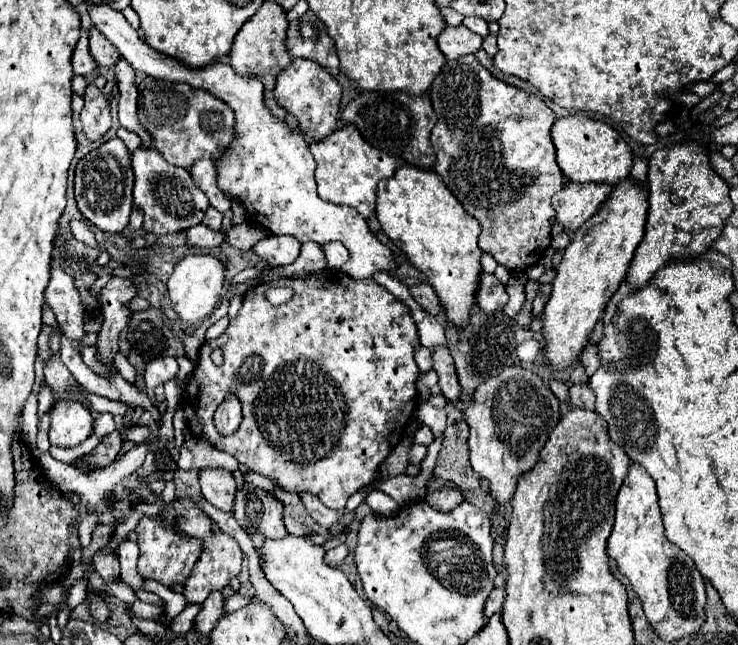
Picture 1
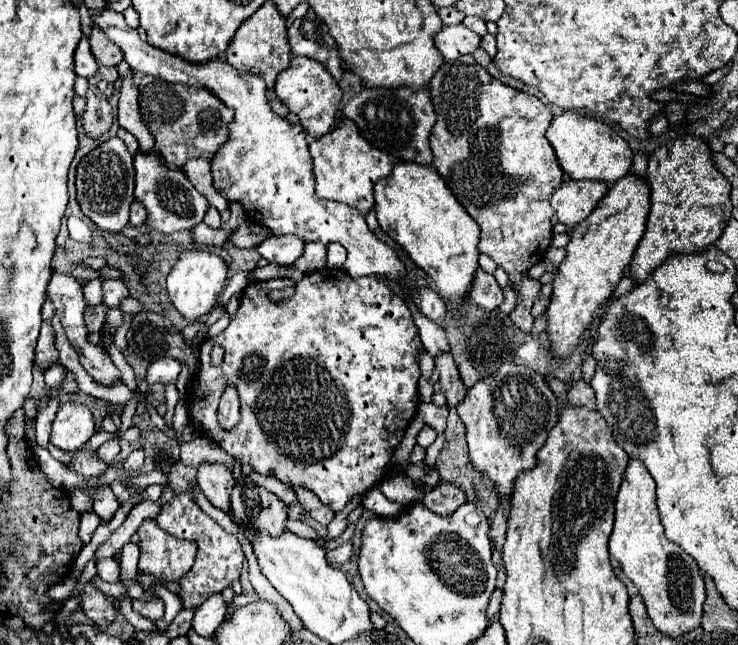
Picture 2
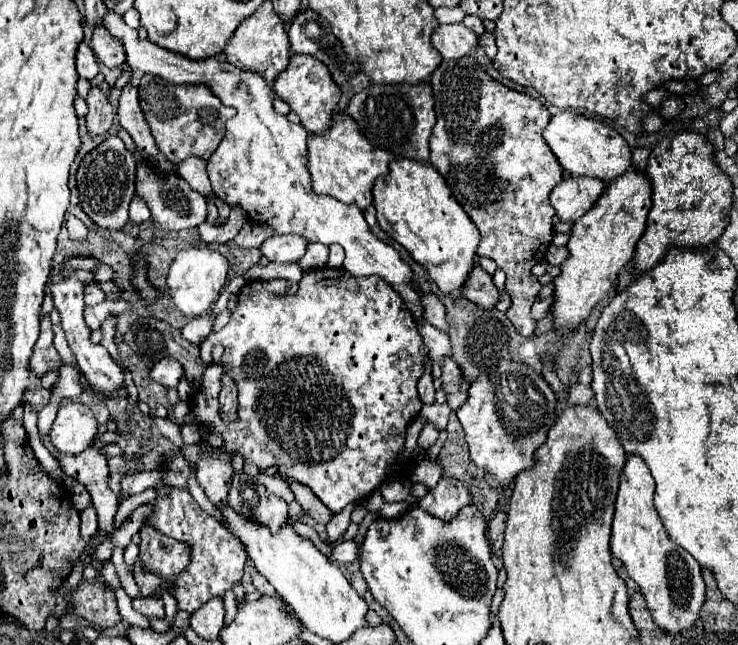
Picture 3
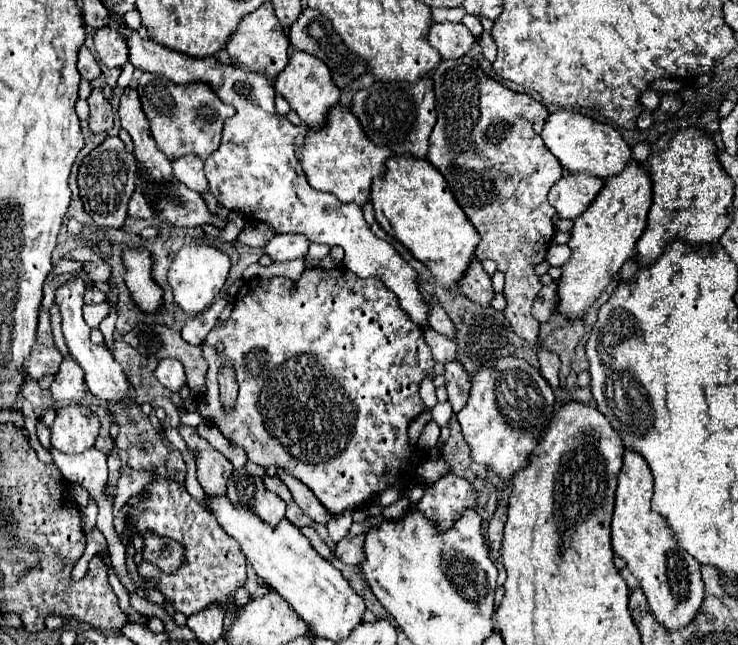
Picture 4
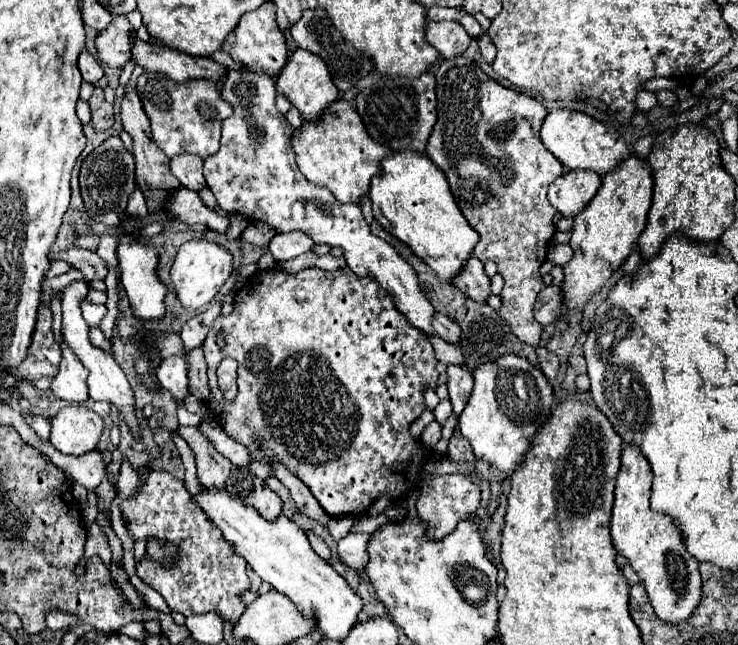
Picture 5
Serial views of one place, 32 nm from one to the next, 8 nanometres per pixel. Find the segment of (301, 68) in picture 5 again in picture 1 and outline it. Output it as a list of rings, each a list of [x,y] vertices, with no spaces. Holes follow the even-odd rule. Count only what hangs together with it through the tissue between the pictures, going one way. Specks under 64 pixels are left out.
[[[292,60],[282,74],[276,78],[276,88],[274,88],[274,98],[278,106],[282,106],[288,114],[292,114],[298,120],[298,128],[308,142],[320,142],[332,130],[336,130],[338,122],[338,112],[340,112],[340,98],[342,98],[342,88],[340,84],[316,62],[310,60]]]

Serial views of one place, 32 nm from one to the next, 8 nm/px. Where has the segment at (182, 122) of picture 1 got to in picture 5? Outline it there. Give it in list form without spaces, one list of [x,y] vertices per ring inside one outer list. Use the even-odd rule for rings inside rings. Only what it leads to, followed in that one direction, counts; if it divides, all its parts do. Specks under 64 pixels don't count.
[[[144,72],[138,78],[138,96],[142,100],[144,112],[152,124],[152,136],[158,148],[164,150],[168,158],[178,154],[198,154],[202,160],[212,156],[220,146],[220,130],[224,118],[234,114],[234,108],[220,98],[220,88],[208,80],[192,82],[172,82],[156,72]]]

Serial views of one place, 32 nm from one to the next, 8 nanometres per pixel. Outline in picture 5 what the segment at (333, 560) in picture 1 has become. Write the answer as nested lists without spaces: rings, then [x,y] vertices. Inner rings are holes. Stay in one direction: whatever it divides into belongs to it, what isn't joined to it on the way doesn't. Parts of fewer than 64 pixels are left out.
[[[350,532],[346,538],[338,542],[338,556],[346,566],[352,566],[362,572],[364,564],[368,562],[368,552],[366,552],[366,542],[368,534],[354,534]]]

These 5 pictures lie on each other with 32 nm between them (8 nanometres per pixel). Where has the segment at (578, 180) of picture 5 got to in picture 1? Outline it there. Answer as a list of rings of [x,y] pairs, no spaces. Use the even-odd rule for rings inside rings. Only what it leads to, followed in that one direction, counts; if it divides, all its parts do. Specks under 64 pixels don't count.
[[[568,182],[552,198],[552,208],[556,210],[558,224],[566,234],[574,234],[602,208],[612,190],[612,186],[572,186],[572,182]]]

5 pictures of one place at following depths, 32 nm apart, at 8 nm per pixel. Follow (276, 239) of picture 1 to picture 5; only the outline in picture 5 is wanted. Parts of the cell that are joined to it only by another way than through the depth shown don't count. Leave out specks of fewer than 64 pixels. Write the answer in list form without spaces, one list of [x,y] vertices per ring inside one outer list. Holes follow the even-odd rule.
[[[288,232],[288,234],[276,234],[268,244],[268,250],[276,262],[284,262],[306,254],[312,248],[312,244],[314,242],[308,236],[300,232]]]

